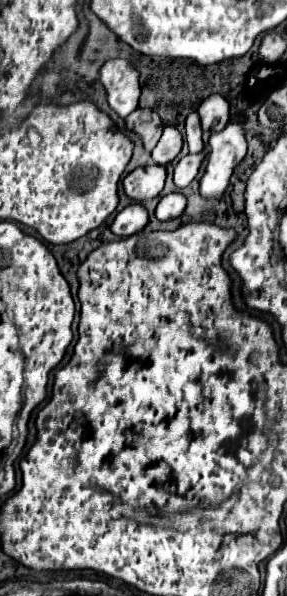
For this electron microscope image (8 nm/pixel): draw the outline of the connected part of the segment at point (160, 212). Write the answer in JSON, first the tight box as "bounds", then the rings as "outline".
{"bounds":[155,192,187,220],"outline":[[[173,192],[173,194],[167,194],[161,198],[161,202],[157,204],[157,210],[155,210],[155,216],[157,220],[171,220],[171,218],[179,218],[185,210],[185,204],[187,204],[187,198],[179,192]]]}

